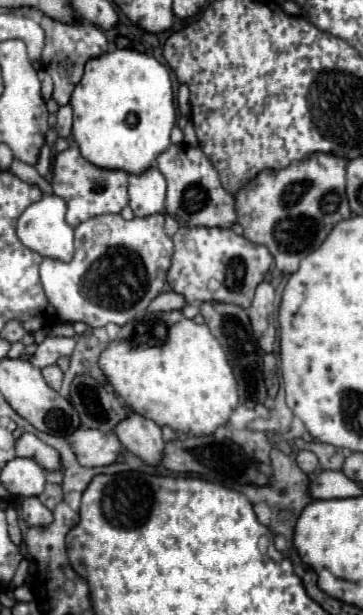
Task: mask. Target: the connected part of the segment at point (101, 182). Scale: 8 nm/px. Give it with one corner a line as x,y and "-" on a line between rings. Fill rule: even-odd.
71,146
69,150
57,154
51,186
53,192
67,202
67,224
75,228
89,218
121,212
123,206
127,204
127,178
129,174
125,170
97,168
95,164
81,156
77,146

